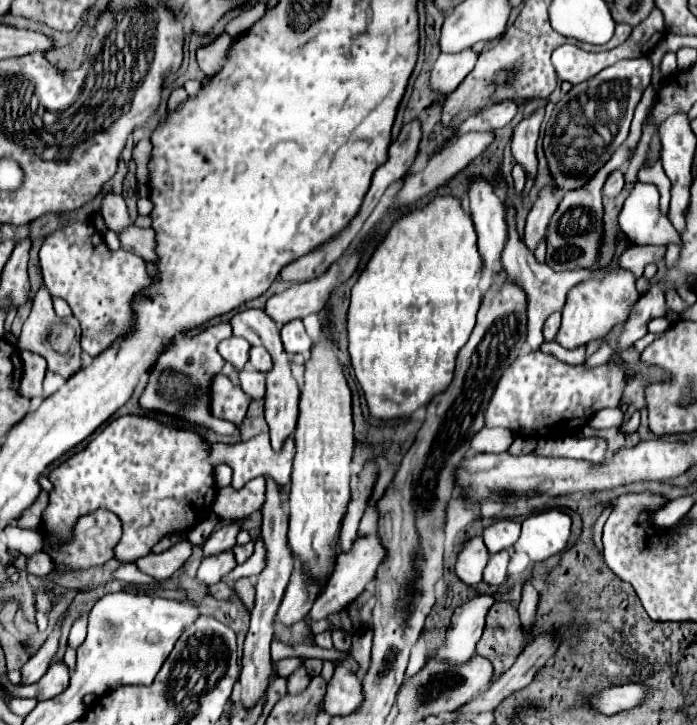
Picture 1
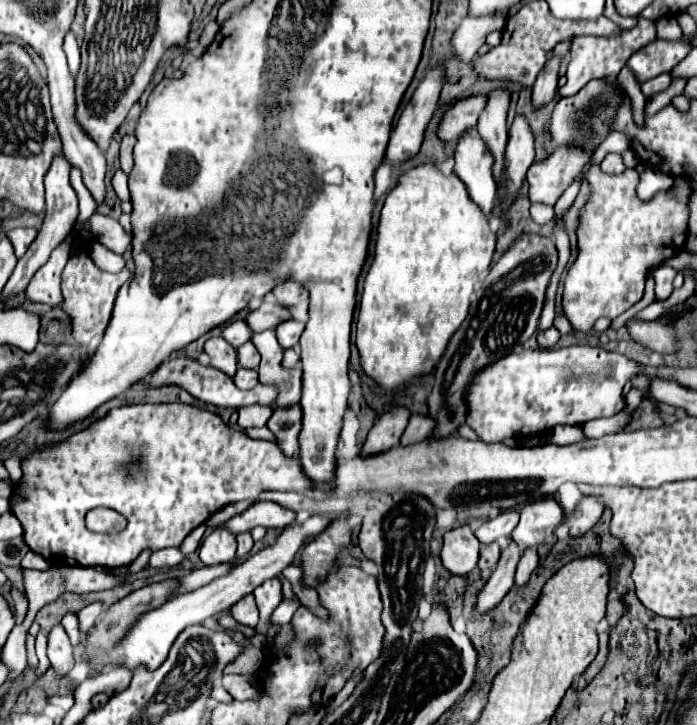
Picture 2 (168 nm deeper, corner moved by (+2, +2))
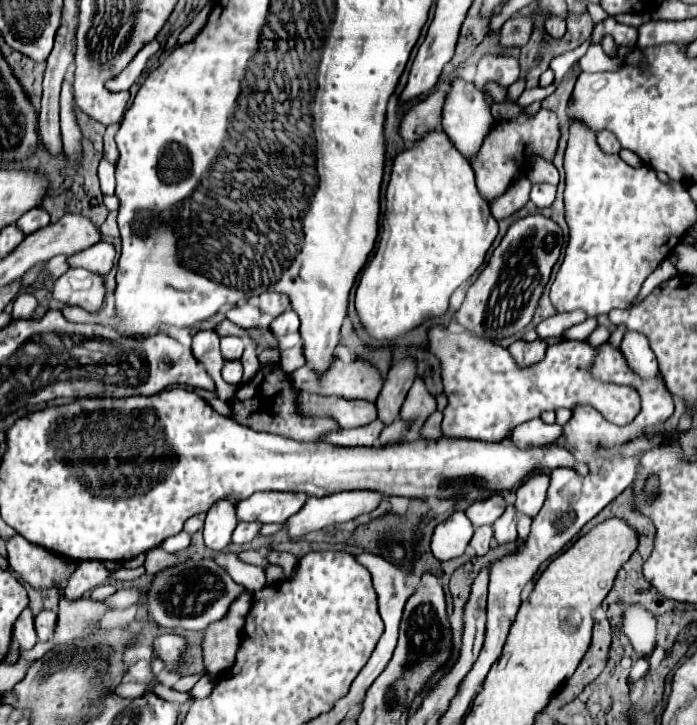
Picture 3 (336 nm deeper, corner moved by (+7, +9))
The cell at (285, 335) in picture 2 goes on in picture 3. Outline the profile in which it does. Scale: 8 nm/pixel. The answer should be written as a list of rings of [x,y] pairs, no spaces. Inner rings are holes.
[[[291,310],[291,312],[285,312],[285,314],[277,316],[277,318],[273,318],[273,322],[271,322],[269,328],[271,328],[273,334],[277,334],[277,338],[279,338],[279,336],[285,336],[285,334],[289,334],[289,332],[297,332],[297,330],[299,330],[299,318],[297,318],[297,314]]]

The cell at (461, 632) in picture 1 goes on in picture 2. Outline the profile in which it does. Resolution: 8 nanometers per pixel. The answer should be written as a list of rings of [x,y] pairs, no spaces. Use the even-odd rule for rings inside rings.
[[[510,539],[508,547],[502,551],[498,567],[494,569],[494,573],[490,575],[490,579],[486,581],[482,593],[478,593],[478,601],[476,601],[476,609],[482,611],[490,611],[494,605],[498,605],[502,601],[502,597],[510,591],[510,587],[514,585],[514,573],[516,573],[516,565],[520,559],[522,551],[518,549],[518,545]]]

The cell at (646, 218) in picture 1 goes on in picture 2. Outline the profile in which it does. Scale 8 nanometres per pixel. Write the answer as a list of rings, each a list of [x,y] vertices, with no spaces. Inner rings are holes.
[[[646,169],[640,175],[638,195],[640,195],[640,199],[650,199],[654,193],[658,193],[662,189],[668,189],[672,183],[674,183],[674,177],[670,177],[666,173],[660,173],[656,169]]]

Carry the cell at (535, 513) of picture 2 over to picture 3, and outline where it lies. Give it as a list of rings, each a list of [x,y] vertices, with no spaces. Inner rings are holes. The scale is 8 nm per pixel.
[[[533,474],[525,484],[521,484],[517,490],[517,500],[515,500],[517,514],[535,518],[545,502],[547,488],[549,488],[549,476],[545,474]]]

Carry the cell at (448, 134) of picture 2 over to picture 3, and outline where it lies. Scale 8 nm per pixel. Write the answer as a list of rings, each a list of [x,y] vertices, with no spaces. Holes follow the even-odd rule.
[[[431,92],[425,100],[415,104],[401,122],[401,136],[405,142],[419,142],[427,132],[441,130],[441,110],[447,92]]]

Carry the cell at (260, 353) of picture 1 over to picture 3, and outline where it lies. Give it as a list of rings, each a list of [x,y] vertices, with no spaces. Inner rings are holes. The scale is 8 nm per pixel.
[[[223,336],[221,338],[221,354],[225,360],[241,360],[243,356],[243,340],[237,336]]]

